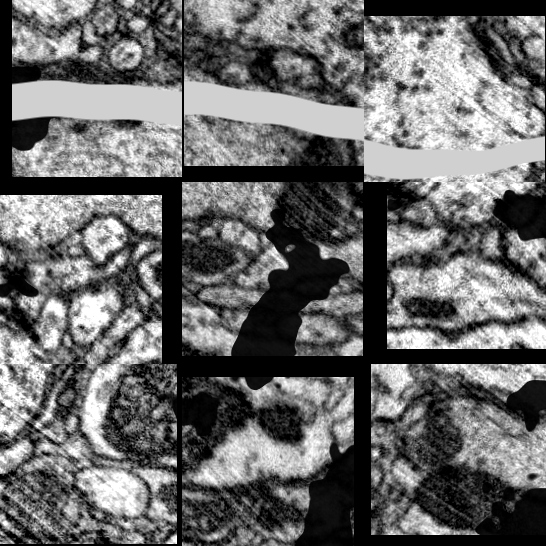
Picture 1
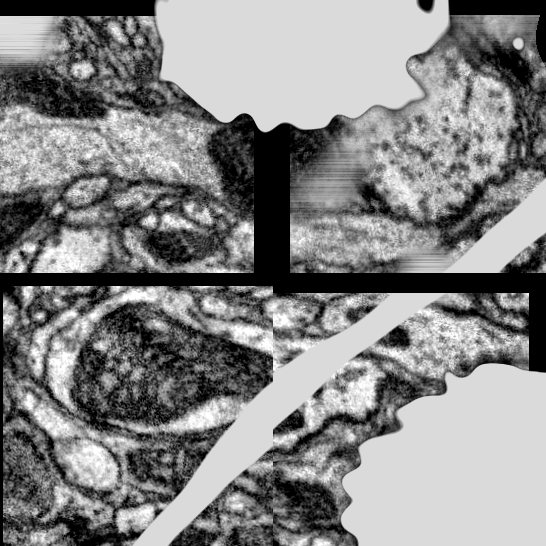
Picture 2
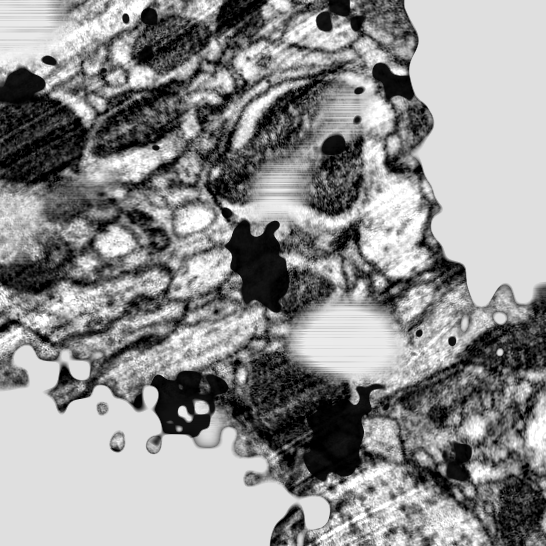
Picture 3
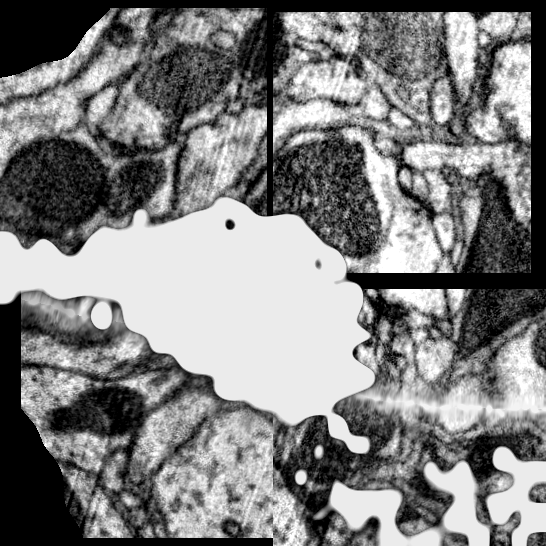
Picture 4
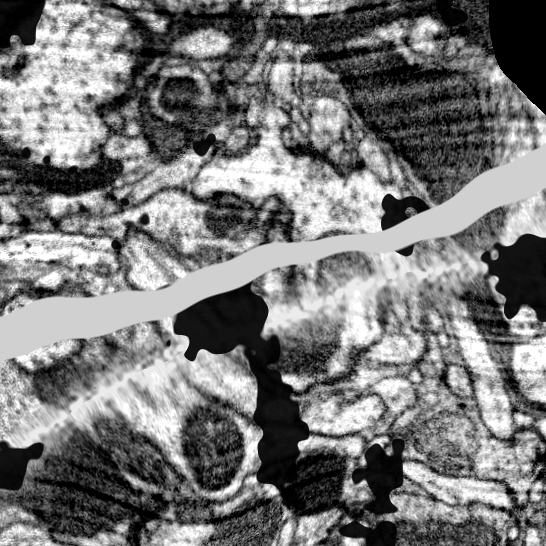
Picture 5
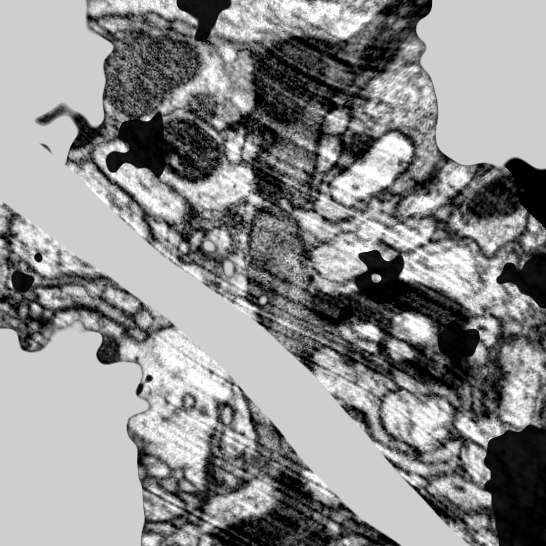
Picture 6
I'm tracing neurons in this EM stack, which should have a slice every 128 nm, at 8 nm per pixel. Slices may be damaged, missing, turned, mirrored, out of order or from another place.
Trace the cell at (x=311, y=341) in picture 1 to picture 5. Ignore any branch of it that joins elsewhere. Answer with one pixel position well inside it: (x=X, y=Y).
(x=50, y=248)

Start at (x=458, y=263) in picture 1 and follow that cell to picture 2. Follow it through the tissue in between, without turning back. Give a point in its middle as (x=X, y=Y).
(x=436, y=344)

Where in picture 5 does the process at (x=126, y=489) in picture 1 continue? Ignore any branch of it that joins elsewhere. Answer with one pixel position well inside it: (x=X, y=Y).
(x=341, y=419)

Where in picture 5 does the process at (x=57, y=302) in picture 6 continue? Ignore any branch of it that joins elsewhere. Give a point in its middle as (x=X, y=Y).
(x=399, y=350)

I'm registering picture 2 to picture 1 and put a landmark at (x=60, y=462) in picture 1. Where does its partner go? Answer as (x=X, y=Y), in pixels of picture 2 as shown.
(x=24, y=436)

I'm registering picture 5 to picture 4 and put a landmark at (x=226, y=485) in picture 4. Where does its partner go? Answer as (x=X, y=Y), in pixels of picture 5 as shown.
(x=38, y=102)

